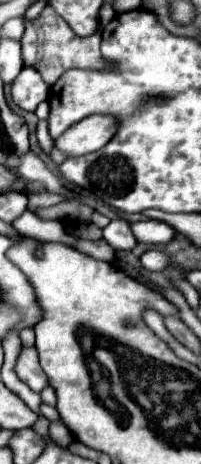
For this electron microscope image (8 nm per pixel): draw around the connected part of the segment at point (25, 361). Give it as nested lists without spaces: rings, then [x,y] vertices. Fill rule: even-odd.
[[[22,347],[22,353],[20,353],[18,363],[16,363],[16,373],[18,373],[18,377],[20,377],[30,389],[34,389],[36,393],[40,393],[42,389],[50,387],[50,381],[48,381],[46,373],[44,373],[42,367],[40,367],[36,349]]]

